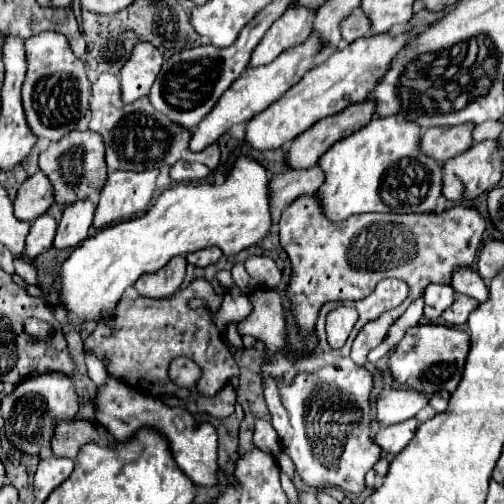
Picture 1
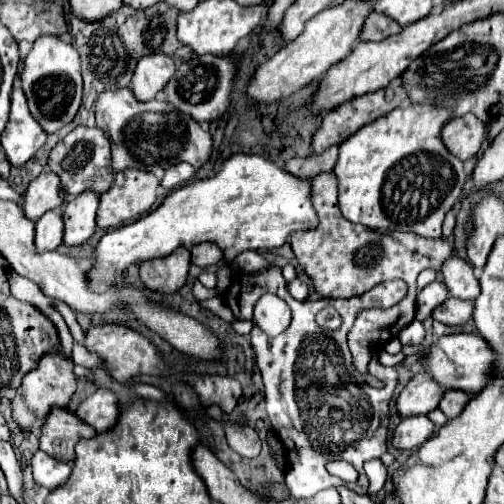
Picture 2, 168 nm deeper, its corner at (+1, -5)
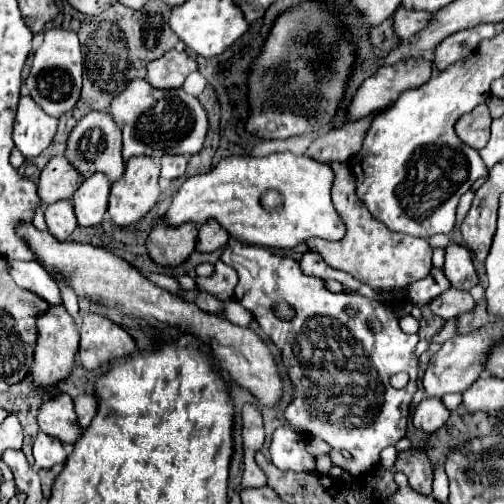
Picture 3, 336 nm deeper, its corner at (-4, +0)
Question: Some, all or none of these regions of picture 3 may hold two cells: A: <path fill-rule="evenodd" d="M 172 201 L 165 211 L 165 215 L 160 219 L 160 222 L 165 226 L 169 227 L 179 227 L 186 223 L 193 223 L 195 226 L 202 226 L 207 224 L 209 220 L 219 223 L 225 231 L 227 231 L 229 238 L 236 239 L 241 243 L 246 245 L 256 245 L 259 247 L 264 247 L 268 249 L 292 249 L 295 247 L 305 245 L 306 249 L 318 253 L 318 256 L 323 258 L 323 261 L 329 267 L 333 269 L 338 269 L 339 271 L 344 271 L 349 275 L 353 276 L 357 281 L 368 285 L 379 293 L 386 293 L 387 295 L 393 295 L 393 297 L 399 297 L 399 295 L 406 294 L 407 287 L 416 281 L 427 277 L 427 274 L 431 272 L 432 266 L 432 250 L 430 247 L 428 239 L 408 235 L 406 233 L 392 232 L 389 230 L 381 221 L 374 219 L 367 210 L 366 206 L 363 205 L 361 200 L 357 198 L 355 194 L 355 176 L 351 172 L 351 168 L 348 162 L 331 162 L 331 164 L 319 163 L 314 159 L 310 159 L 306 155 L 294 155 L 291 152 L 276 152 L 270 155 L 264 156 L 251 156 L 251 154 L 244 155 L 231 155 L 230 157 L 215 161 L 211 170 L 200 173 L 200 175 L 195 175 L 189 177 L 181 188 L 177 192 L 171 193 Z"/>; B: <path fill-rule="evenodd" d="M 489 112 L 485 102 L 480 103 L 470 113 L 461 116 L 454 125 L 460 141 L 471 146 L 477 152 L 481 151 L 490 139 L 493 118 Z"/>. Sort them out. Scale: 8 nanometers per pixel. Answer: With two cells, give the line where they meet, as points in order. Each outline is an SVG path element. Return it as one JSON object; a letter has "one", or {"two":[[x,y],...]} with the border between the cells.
{"A":{"two":[[330,164],[333,173],[330,198],[345,231],[337,240],[312,236],[305,244]]},"B":"one"}

